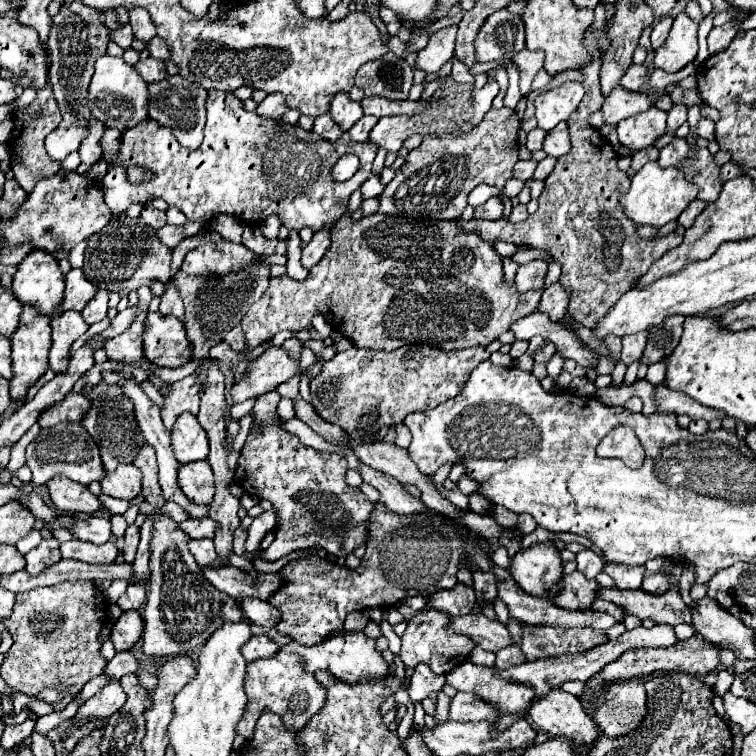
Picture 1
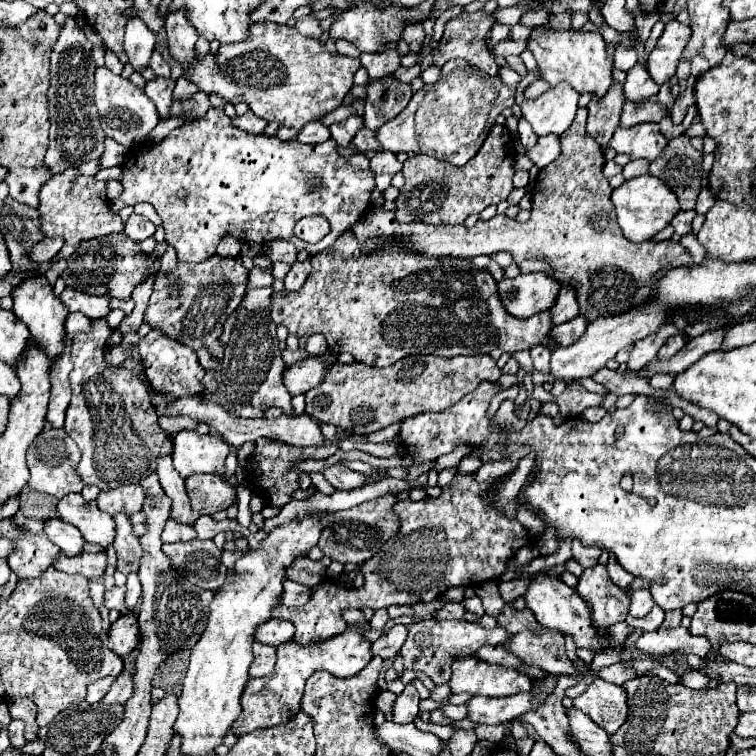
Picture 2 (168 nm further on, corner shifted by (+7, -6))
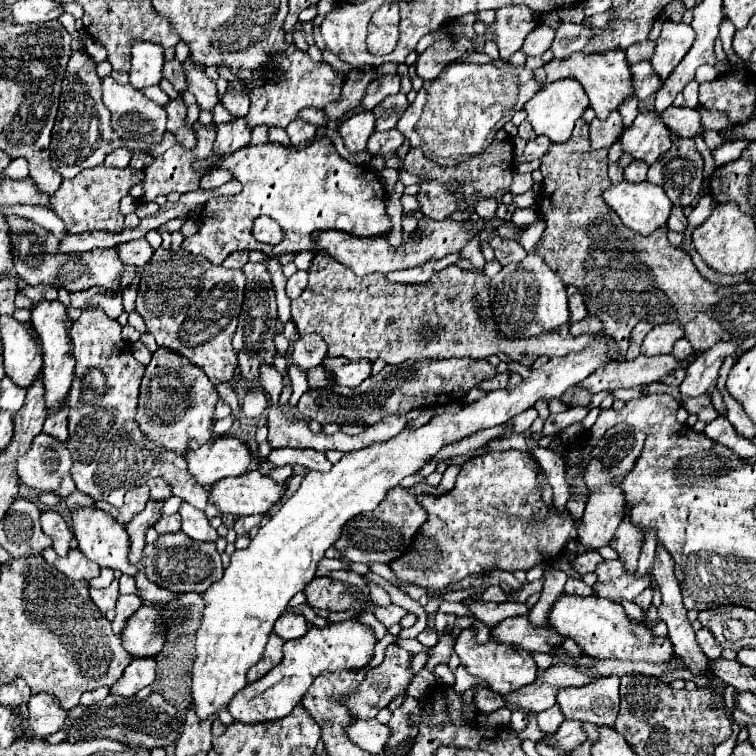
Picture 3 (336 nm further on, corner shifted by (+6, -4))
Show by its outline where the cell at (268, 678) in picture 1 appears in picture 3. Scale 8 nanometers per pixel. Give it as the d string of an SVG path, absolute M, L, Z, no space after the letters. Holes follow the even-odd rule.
M356 618L328 624L324 628L310 628L306 636L298 640L284 642L284 658L282 662L272 668L264 678L248 684L234 700L228 704L228 712L234 716L234 720L244 724L264 722L264 720L276 720L284 718L304 696L304 692L310 688L314 678L320 672L326 670L360 670L366 666L374 654L376 636L372 628L360 624ZM264 682L276 682L268 690L264 690Z

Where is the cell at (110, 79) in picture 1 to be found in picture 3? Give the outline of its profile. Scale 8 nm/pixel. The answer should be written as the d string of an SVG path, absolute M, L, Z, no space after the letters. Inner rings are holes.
M114 78L102 80L102 92L104 92L104 104L112 112L112 128L120 138L130 140L142 140L146 144L160 144L166 132L166 110L148 100L140 90L132 88L130 84L122 86Z

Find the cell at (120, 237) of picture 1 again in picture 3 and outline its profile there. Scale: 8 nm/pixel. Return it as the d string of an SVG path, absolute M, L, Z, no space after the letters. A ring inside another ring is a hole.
M8 216L8 226L10 226L10 240L12 240L14 270L26 284L32 284L32 286L44 284L44 286L54 286L54 288L64 286L68 292L82 292L92 286L102 286L106 290L116 288L120 270L124 264L118 258L114 248L64 254L58 250L58 242L52 242L52 234L46 232L36 222L18 218L18 216ZM38 232L46 232L46 234L38 234Z

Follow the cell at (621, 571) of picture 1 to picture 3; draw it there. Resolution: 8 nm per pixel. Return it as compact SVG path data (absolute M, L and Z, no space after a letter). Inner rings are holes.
M624 516L614 538L610 540L610 546L620 554L620 560L630 572L634 572L638 566L638 554L640 554L642 540L644 540L642 528L638 528L636 524L630 524L630 516Z

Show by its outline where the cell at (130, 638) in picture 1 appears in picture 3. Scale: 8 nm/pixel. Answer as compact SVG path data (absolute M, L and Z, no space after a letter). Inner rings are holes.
M142 604L126 622L122 630L122 644L128 654L132 656L158 656L164 638L160 628L162 608Z

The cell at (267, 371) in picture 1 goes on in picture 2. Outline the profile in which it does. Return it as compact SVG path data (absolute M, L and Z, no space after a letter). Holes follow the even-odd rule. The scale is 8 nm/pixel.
M307 358L303 362L293 362L291 366L285 366L283 370L283 382L291 396L305 394L307 390L315 388L325 378L325 366L323 358Z

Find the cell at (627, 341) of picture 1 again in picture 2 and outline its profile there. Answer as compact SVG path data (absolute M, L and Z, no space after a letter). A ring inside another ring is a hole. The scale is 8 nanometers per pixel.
M667 324L667 326L661 326L661 330L659 330L657 334L651 334L651 336L647 336L647 338L635 342L635 346L633 346L631 354L629 354L629 360L627 360L627 368L629 368L629 370L637 370L637 368L643 368L645 364L649 364L651 360L655 360L655 354L657 354L657 350L661 348L661 344L663 344L669 336L673 336L673 334L677 334L677 332L679 332L677 326Z

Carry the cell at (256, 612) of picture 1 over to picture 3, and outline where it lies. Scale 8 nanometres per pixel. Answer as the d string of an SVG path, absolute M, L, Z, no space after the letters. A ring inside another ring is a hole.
M292 612L292 614L284 614L284 616L278 618L274 632L282 640L294 640L294 638L300 638L308 632L308 624L306 624L306 618L302 614Z

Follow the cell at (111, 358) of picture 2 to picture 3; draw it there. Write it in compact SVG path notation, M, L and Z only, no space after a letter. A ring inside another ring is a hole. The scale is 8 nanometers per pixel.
M140 340L132 345L132 355L144 366L149 364L152 357L151 352Z

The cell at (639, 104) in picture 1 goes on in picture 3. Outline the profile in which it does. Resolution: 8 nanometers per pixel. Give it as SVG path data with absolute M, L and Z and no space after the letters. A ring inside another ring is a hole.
M670 106L662 112L662 118L664 118L664 124L676 132L678 136L684 136L684 138L696 138L696 136L702 136L704 134L704 126L700 122L700 114L698 110L690 110L690 108L676 108L676 106Z

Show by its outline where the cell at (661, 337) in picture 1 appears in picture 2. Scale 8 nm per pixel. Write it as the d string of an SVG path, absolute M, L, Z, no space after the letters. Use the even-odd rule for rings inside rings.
M681 334L667 338L667 342L661 346L661 350L657 352L657 358L671 358L675 352L679 352L685 346L685 338Z

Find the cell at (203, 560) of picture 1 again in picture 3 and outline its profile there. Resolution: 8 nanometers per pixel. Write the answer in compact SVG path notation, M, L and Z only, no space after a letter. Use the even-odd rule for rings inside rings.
M184 532L176 534L160 534L154 544L146 544L144 548L144 572L150 582L158 584L160 588L168 588L172 592L206 592L210 584L222 578L222 562L220 554L216 552L214 544L190 540ZM152 574L152 576L150 576Z

